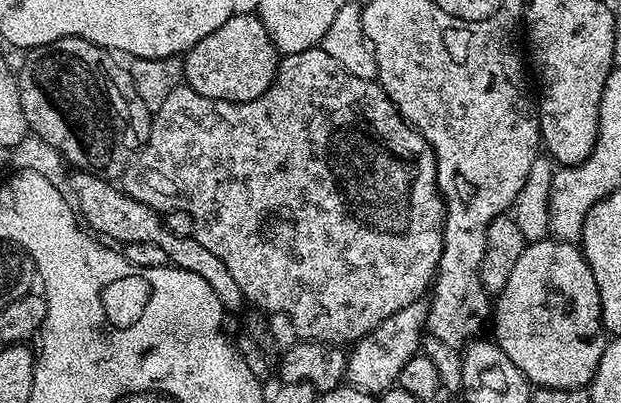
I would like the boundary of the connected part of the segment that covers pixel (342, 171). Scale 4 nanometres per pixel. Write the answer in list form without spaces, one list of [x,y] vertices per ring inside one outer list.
[[[322,48],[282,55],[273,84],[264,94],[257,96],[257,100],[226,102],[225,100],[213,100],[209,96],[201,96],[197,92],[193,92],[193,88],[186,84],[173,88],[173,92],[169,92],[169,97],[165,100],[165,104],[161,104],[161,108],[154,111],[151,119],[149,140],[146,146],[135,155],[131,165],[125,168],[121,179],[121,189],[133,200],[137,200],[146,206],[152,206],[153,209],[160,212],[172,210],[187,212],[192,217],[195,225],[193,236],[201,244],[205,244],[205,248],[209,248],[209,252],[213,252],[213,256],[225,260],[225,268],[229,268],[229,272],[233,275],[233,280],[237,280],[244,299],[248,303],[256,302],[259,305],[256,307],[260,311],[289,316],[289,320],[293,320],[293,328],[298,332],[300,339],[308,342],[326,342],[330,346],[338,346],[340,348],[358,342],[370,330],[376,330],[385,320],[389,320],[389,316],[393,316],[393,312],[397,312],[401,308],[409,308],[409,304],[420,301],[428,293],[441,258],[444,208],[443,195],[439,193],[439,187],[435,184],[435,153],[433,148],[422,138],[417,130],[412,128],[408,122],[403,121],[402,116],[397,112],[397,108],[389,100],[387,93],[379,87],[378,81],[361,80],[361,76],[353,76],[353,72],[345,72],[345,68],[341,68],[341,64],[337,64],[337,60],[333,60],[333,56],[329,56],[329,52],[325,52]]]

